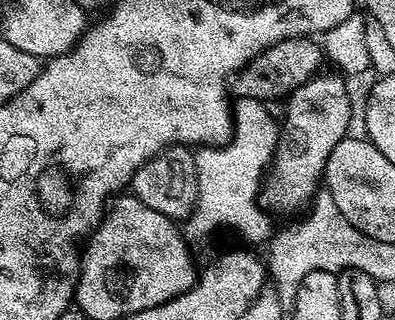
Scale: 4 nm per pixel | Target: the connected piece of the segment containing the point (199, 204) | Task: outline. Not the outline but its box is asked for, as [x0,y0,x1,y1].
[183,98,278,243]

